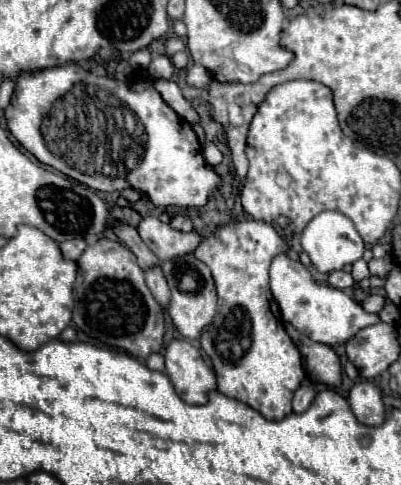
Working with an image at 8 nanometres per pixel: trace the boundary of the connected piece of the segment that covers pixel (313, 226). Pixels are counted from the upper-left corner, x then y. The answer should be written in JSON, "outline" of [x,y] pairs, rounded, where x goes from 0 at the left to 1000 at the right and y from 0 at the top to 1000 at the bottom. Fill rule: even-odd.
{"outline":[[[845,437],[791,441],[766,462],[766,470],[751,478],[751,507],[771,524],[781,548],[810,565],[825,557],[850,557],[860,544],[880,544],[885,536],[895,536],[905,528],[905,515],[910,515],[910,503],[895,487],[895,478],[885,474],[880,458]]]}

